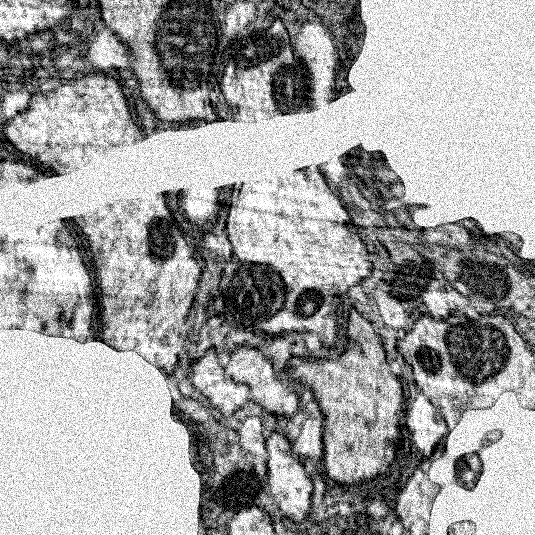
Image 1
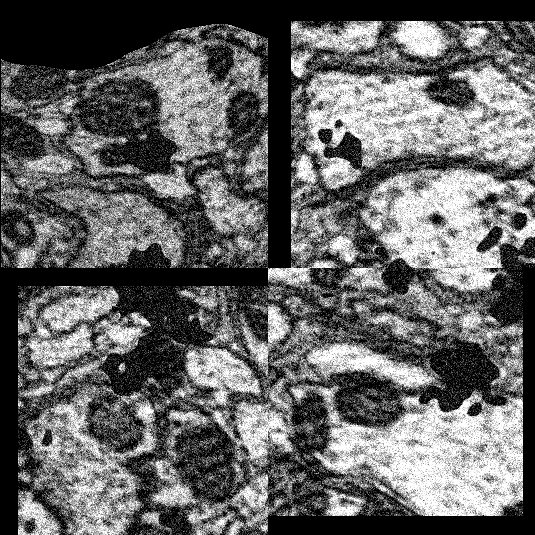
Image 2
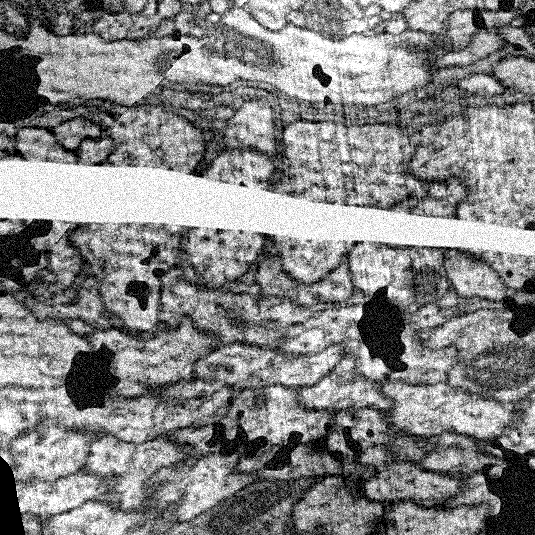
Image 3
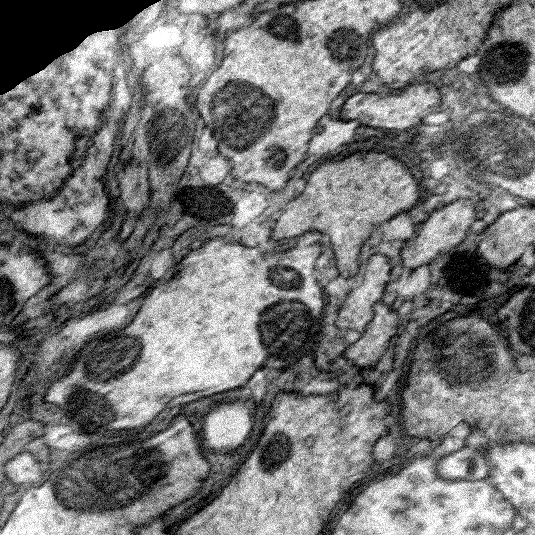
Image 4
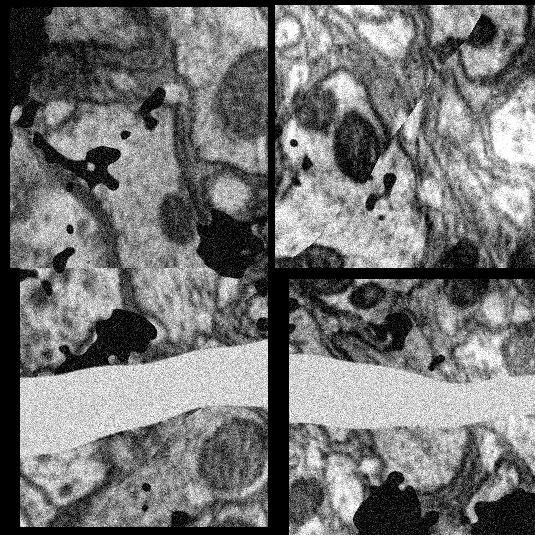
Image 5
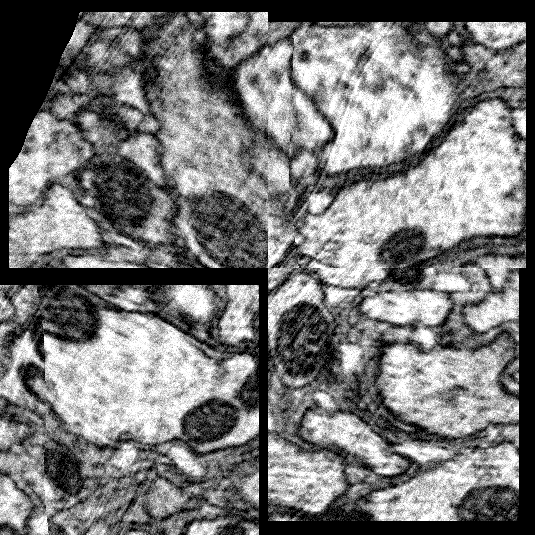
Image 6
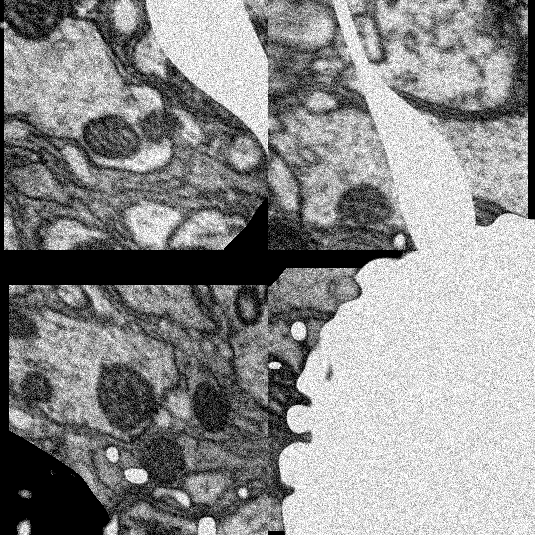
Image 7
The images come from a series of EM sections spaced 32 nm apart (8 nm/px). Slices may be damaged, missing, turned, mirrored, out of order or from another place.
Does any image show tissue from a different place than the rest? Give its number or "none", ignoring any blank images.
3

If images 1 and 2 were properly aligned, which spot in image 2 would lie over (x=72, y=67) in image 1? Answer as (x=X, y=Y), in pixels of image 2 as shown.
(x=295, y=101)

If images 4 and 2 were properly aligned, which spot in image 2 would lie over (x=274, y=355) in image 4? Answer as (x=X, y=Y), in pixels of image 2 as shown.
(x=509, y=29)

